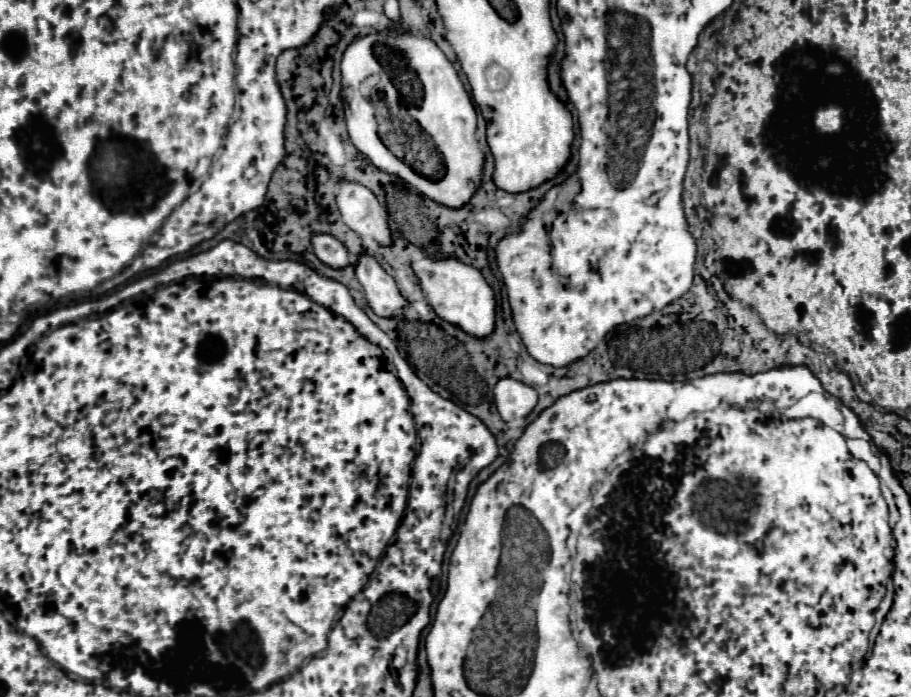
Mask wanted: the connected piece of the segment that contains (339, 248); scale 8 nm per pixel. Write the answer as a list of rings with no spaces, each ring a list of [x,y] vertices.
[[[312,232],[312,246],[314,254],[328,266],[332,268],[344,268],[350,264],[348,250],[344,248],[342,242],[338,242],[332,234],[322,234],[322,232]]]

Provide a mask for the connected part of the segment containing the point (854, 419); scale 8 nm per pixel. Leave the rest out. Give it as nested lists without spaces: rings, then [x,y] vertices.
[[[846,408],[846,410],[842,410],[842,414],[844,414],[844,436],[846,438],[870,438],[870,434],[866,432],[866,428],[860,422],[860,418],[856,416],[856,412]]]

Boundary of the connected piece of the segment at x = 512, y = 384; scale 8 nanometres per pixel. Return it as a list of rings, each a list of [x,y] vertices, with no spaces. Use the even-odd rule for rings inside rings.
[[[500,378],[494,386],[494,402],[502,420],[510,422],[528,416],[538,402],[538,394],[524,382],[514,378]]]

